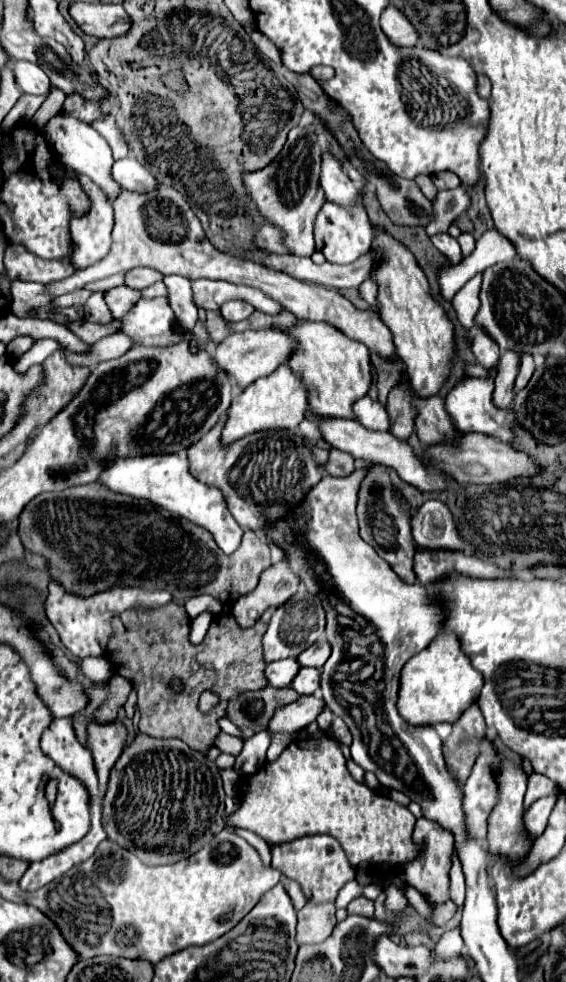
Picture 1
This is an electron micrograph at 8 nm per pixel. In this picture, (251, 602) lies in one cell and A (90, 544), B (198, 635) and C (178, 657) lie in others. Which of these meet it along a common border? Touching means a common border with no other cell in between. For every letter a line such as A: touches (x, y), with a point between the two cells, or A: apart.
A: touches (253, 589)
B: apart
C: touches (251, 625)

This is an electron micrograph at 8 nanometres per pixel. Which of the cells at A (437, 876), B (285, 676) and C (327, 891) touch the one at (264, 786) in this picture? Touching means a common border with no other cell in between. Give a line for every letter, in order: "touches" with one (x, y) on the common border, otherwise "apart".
A: touches (413, 842)
B: apart
C: touches (326, 835)

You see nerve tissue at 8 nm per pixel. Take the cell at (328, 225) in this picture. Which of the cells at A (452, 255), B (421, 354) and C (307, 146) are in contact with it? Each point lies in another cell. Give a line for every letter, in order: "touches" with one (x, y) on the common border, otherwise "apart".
A: apart
B: touches (371, 239)
C: touches (313, 225)

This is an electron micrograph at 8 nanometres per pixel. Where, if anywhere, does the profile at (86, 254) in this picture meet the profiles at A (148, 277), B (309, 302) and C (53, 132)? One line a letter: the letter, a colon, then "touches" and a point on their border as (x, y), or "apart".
A: apart
B: touches (110, 244)
C: touches (96, 185)

